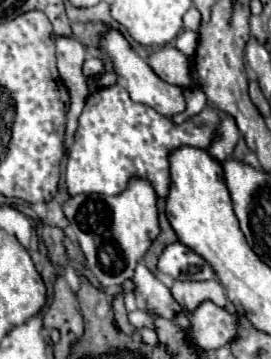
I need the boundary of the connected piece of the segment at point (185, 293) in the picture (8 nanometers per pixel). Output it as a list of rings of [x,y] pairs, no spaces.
[[[176,280],[170,288],[174,300],[186,308],[192,310],[198,306],[198,302],[210,298],[218,306],[226,306],[228,300],[222,294],[222,286],[218,280],[208,280],[208,282],[192,282],[192,280]]]

